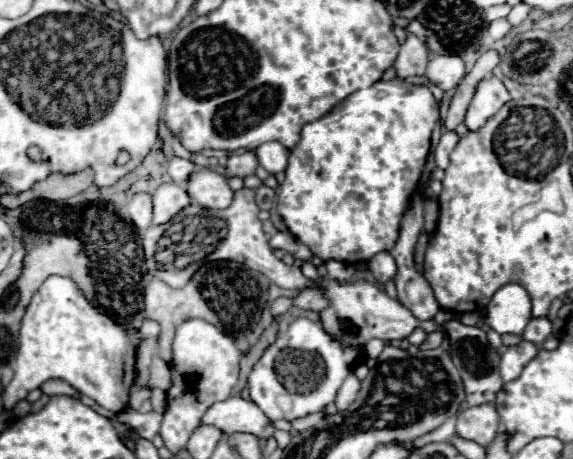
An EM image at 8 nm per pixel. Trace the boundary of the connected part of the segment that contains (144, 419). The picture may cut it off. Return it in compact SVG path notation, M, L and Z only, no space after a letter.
M126 409L126 411L122 411L122 413L118 415L118 421L130 425L140 437L152 441L154 435L160 431L162 415L156 413L156 411L150 411L150 413L138 413L138 411L134 411L134 409Z

